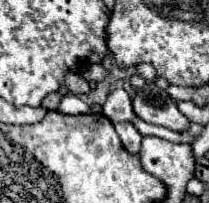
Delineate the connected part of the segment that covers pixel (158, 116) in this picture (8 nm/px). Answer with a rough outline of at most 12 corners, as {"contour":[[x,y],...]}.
{"contour":[[156,84],[138,90],[136,116],[174,132],[188,130],[186,116]]}

